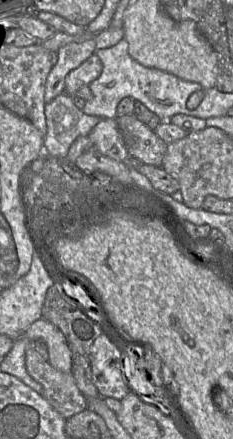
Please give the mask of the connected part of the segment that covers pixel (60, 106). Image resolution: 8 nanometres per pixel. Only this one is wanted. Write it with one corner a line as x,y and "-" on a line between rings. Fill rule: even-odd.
65,92
56,96
51,102
45,103
45,117
47,132
44,135
44,155
56,158
66,158
70,146
78,137
87,136
94,128
94,126
96,126
102,119
108,119
100,118
99,116
95,115
85,114
81,109
75,106
73,97

